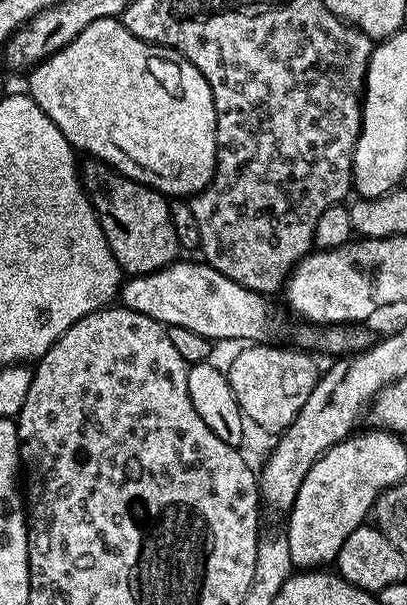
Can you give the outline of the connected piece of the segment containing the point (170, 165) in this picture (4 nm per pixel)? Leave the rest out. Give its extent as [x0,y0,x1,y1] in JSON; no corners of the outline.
[27,16,217,198]

